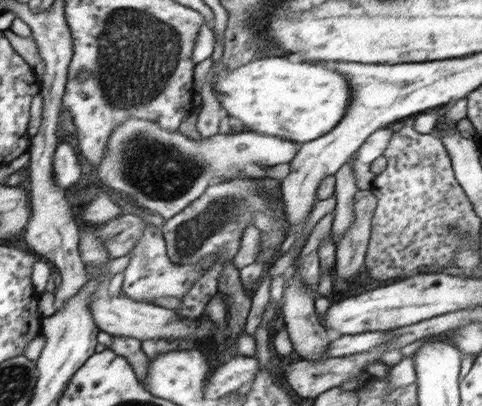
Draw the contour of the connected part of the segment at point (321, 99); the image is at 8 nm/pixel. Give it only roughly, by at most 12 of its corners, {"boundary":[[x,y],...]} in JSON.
{"boundary":[[256,58],[218,101],[259,134],[309,143],[350,102],[332,68]]}

